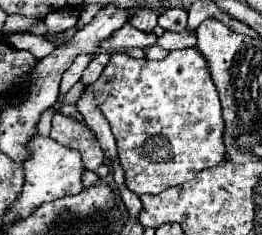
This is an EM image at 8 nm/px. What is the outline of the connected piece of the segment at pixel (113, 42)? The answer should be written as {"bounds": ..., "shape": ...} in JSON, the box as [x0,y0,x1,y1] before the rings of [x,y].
{"bounds":[100,24,156,52],"shape":[[[126,24],[126,26],[122,26],[118,32],[112,32],[106,40],[102,40],[102,42],[100,42],[100,48],[116,52],[116,50],[134,48],[134,46],[146,48],[146,46],[152,46],[154,42],[156,42],[156,36],[154,36],[154,34],[138,32],[132,24]]]}

